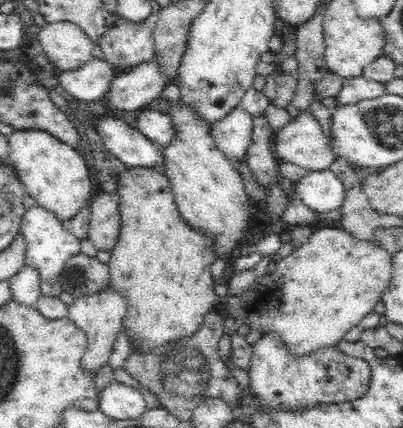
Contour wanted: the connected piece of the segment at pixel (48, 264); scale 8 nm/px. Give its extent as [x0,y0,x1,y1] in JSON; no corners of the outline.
[19,193,81,296]

